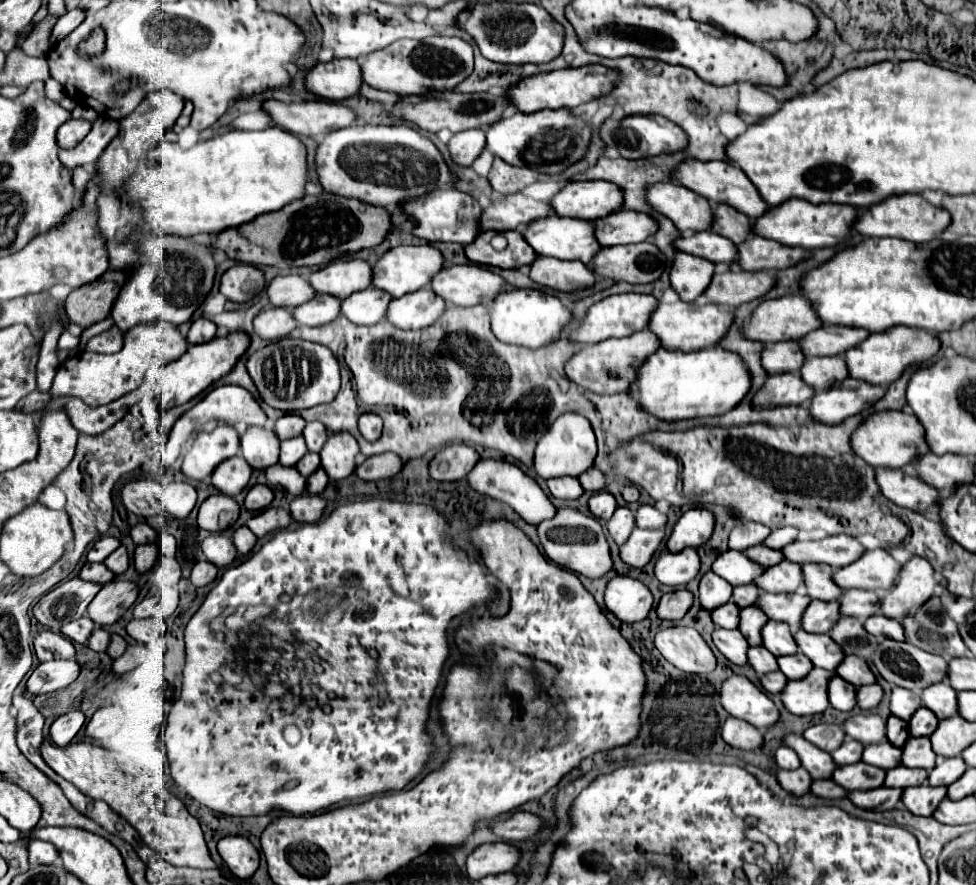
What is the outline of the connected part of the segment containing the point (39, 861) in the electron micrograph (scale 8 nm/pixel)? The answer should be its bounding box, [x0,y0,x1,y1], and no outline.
[29,839,59,865]

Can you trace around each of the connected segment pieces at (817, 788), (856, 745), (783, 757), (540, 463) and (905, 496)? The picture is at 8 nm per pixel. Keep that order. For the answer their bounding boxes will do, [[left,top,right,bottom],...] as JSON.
[[811,779,847,799],[831,739,863,765],[775,745,801,769],[535,413,597,479],[877,469,939,513]]

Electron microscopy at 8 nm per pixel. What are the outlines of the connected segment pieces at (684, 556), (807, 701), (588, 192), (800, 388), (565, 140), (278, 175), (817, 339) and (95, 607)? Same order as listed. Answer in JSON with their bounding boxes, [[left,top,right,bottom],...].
[[655,549,701,587],[781,669,835,715],[551,181,623,221],[755,373,815,409],[487,109,591,173],[127,127,309,237],[799,325,869,357],[87,581,139,625]]

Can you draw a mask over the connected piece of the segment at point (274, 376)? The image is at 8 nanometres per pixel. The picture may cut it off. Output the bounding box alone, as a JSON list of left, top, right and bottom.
[247,339,339,411]

